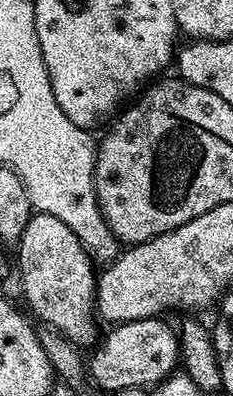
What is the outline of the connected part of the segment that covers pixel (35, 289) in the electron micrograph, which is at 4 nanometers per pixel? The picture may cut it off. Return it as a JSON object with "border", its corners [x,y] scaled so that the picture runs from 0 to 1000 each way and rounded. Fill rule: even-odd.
{"border":[[[142,538],[73,609],[69,679],[99,717],[99,760],[116,763],[163,813],[232,823],[322,874],[399,871],[421,854],[403,785],[416,684],[382,634],[258,551]]]}

